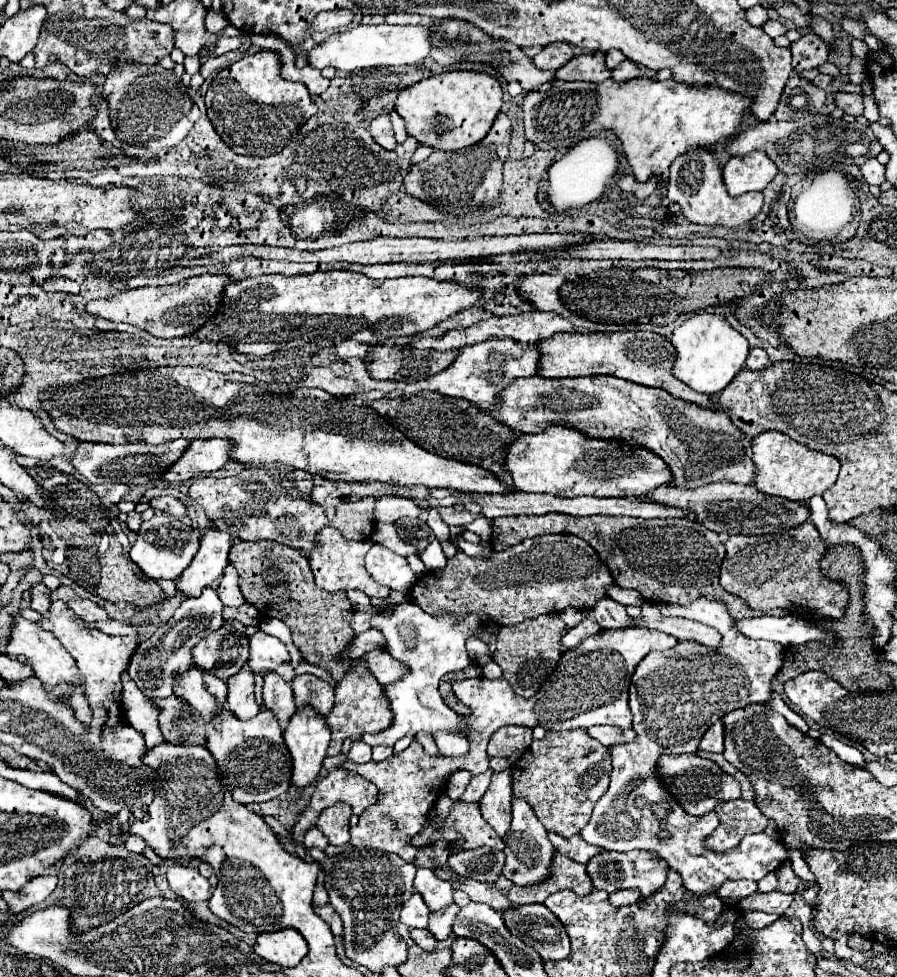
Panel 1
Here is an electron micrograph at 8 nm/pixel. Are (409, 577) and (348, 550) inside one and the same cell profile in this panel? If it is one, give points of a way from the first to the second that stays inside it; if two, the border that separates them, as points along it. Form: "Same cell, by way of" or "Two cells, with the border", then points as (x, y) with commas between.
Two cells, with the border (372, 544), (366, 556), (366, 570), (370, 573), (370, 578), (374, 579), (374, 582), (387, 586), (390, 590)

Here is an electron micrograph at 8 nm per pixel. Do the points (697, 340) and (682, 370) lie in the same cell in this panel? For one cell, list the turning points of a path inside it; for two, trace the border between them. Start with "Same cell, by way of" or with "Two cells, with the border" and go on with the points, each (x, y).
Same cell, by way of (699, 355)

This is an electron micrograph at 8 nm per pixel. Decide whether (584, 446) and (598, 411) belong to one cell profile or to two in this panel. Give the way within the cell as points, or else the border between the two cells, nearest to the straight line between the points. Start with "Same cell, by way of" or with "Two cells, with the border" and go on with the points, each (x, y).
Two cells, with the border (531, 434), (542, 433), (551, 425), (562, 425), (574, 427), (589, 437), (620, 439), (628, 444), (637, 444), (643, 447)

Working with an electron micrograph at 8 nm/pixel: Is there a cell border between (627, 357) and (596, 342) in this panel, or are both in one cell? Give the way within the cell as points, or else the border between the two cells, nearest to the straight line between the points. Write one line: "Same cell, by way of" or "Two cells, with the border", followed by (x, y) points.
Same cell, by way of (612, 352)

